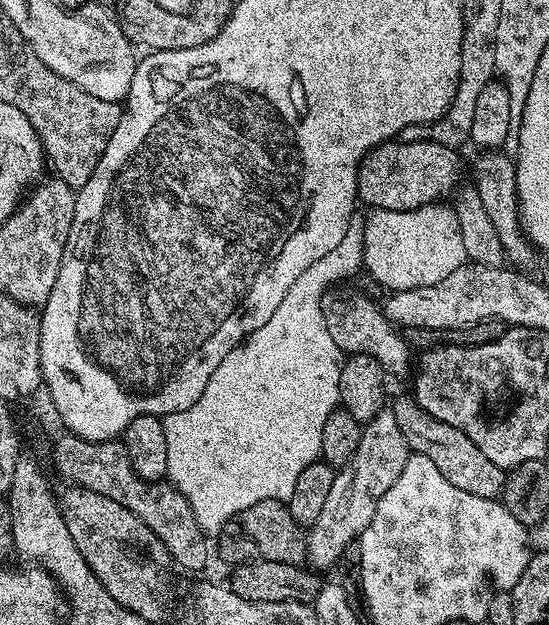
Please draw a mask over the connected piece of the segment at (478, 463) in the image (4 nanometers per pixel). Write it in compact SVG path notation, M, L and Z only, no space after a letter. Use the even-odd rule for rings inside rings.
M404 394L396 401L391 401L390 411L394 418L398 418L398 427L406 438L409 449L415 455L430 458L434 466L438 466L438 474L450 482L450 486L458 486L458 490L466 490L466 494L474 494L478 498L495 500L505 491L506 472L505 469L494 466L466 434L446 422L438 422L430 414L426 414L419 408L411 395Z

